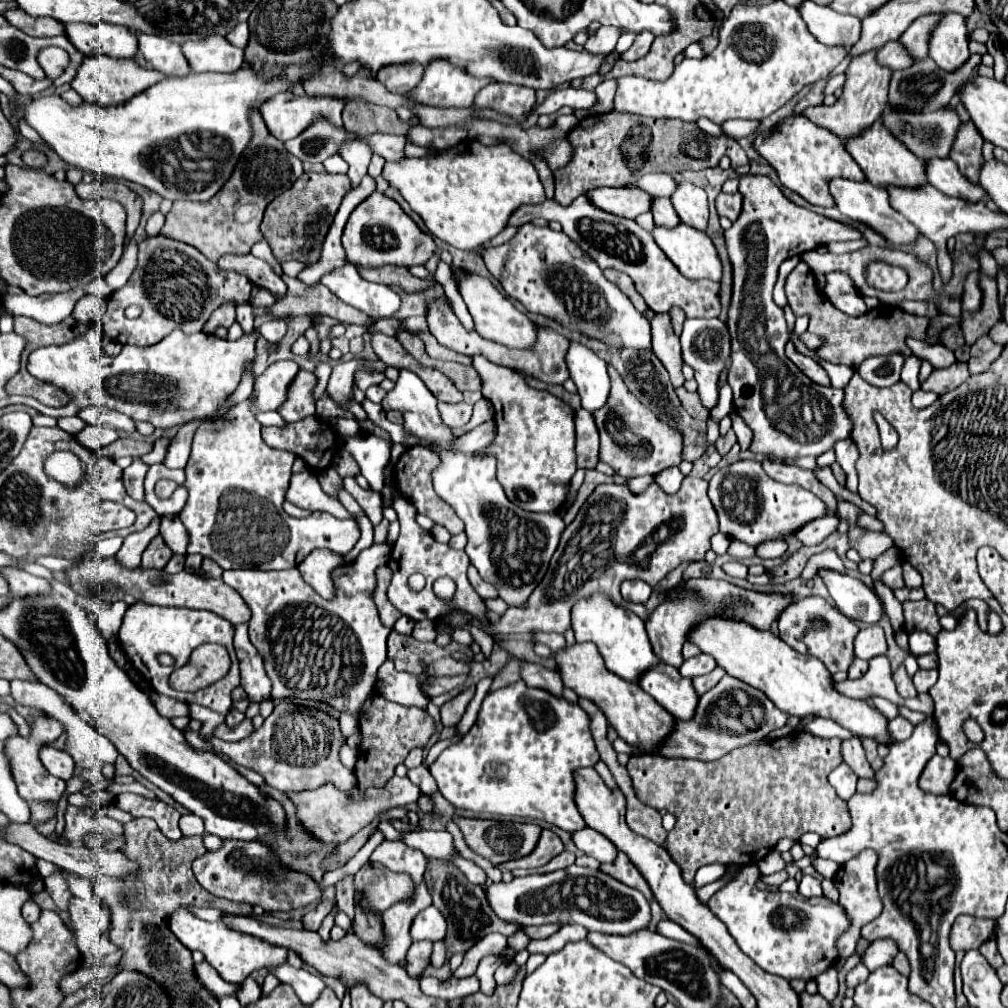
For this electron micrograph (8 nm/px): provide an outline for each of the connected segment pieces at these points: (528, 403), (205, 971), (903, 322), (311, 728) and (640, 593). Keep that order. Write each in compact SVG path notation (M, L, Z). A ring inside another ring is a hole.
M473 356L471 360L483 380L481 392L495 408L495 424L497 424L495 440L477 454L487 454L497 460L497 480L513 504L521 506L527 512L557 512L569 494L569 484L577 470L573 408L569 404L565 404L561 398L557 398L545 390L535 390L535 388L527 386L523 376L513 372L511 368L497 366L497 364L489 362L485 356Z
M203 962L203 964L195 964L195 972L199 974L199 980L219 998L219 996L225 996L225 994L235 994L237 992L237 986L227 986L227 982L223 982L219 978L219 974L215 974L215 970L211 970L211 964L209 962Z
M799 262L793 268L793 272L787 276L785 294L787 294L789 306L795 312L795 316L803 316L803 314L811 316L809 332L825 338L825 344L823 344L823 348L817 350L817 354L833 364L845 364L849 368L857 368L859 362L863 362L871 356L889 354L891 350L903 350L903 354L911 356L911 350L907 348L905 338L913 336L917 340L925 340L925 332L929 326L927 318L907 314L897 306L881 306L881 308L869 310L857 318L843 314L823 294L819 294L815 290L815 276L803 262Z
M277 702L271 716L251 736L239 742L225 742L219 738L213 738L211 742L217 752L223 752L233 762L259 772L269 786L281 792L311 790L323 786L325 782L333 782L339 790L349 792L355 782L353 770L345 768L339 760L339 750L345 742L339 718L315 708L297 708L289 702Z
M625 580L621 582L621 596L627 602L645 604L651 596L651 588L647 586L647 582L641 582L641 580Z

